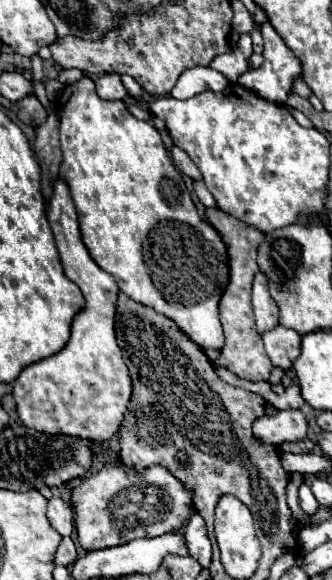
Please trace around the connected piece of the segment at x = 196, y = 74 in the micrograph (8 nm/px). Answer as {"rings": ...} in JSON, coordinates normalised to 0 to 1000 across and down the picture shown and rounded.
{"rings":[[[578,116],[542,129],[512,164],[524,171],[572,171],[614,157],[675,157],[687,143],[693,136],[663,122],[645,122],[633,116]]]}

